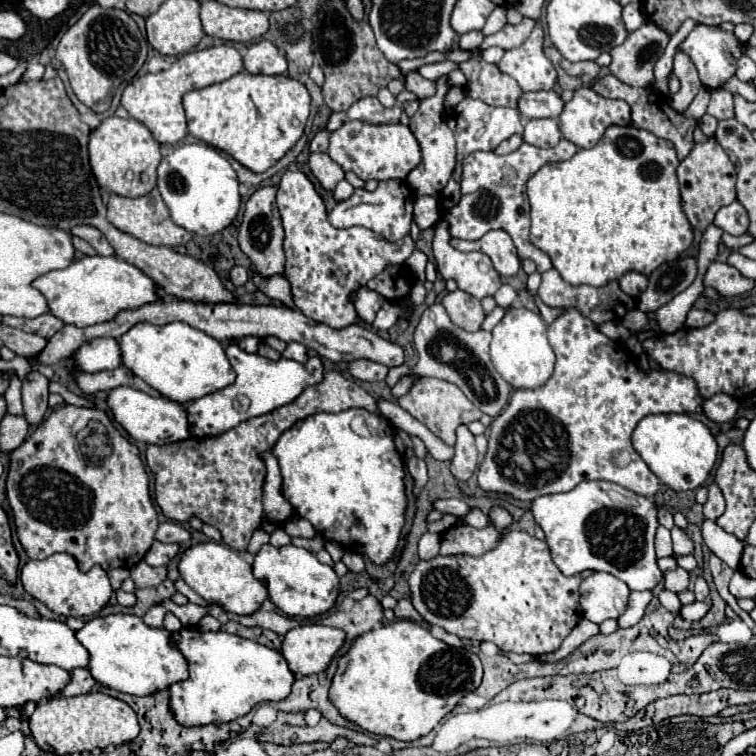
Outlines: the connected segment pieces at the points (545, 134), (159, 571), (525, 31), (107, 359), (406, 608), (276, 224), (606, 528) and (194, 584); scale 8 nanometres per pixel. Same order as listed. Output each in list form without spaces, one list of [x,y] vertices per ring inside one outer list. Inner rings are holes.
[[[530,119],[524,127],[524,141],[534,147],[554,147],[562,139],[556,119]]]
[[[142,561],[142,563],[134,565],[130,569],[130,573],[132,573],[132,579],[134,579],[136,587],[156,587],[166,579],[166,565],[152,567],[146,561]]]
[[[526,17],[520,25],[506,25],[506,27],[500,29],[498,33],[484,37],[480,49],[484,51],[484,49],[488,49],[488,47],[492,47],[492,45],[502,47],[502,49],[514,49],[514,47],[522,45],[522,43],[528,39],[528,35],[530,35],[530,31],[534,29],[536,23],[538,23],[536,19],[528,19],[528,17]]]
[[[92,339],[76,351],[74,361],[86,373],[106,371],[122,365],[122,351],[116,339]]]
[[[400,599],[398,605],[394,607],[394,615],[398,619],[409,619],[416,621],[423,621],[423,617],[414,609],[410,599]]]
[[[262,187],[258,189],[246,203],[244,219],[238,231],[238,243],[240,249],[250,257],[252,265],[262,277],[272,277],[272,275],[282,275],[284,273],[284,249],[282,249],[282,239],[284,239],[284,229],[280,223],[280,213],[276,209],[276,189],[274,187]]]
[[[582,481],[568,493],[534,499],[530,511],[546,533],[546,543],[552,551],[554,563],[566,577],[582,571],[606,571],[622,579],[632,591],[652,591],[662,581],[662,571],[654,551],[658,507],[648,497],[636,495],[614,483],[608,483],[606,491],[598,481]],[[610,491],[632,497],[614,499]]]
[[[200,543],[182,553],[180,559],[180,575],[182,579],[208,603],[220,605],[222,609],[236,613],[236,615],[254,615],[262,607],[262,603],[268,599],[266,581],[256,579],[252,575],[252,565],[242,559],[240,553],[234,549],[222,545],[222,543]]]

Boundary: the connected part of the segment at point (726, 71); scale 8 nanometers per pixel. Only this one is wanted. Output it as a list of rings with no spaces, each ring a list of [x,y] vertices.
[[[696,25],[680,49],[694,61],[702,83],[708,89],[718,89],[734,75],[744,45],[734,33],[720,27]]]

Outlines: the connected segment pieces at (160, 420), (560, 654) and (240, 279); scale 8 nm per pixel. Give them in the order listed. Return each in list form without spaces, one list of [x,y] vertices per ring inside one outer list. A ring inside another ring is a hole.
[[[116,387],[108,395],[108,405],[114,413],[114,419],[136,441],[142,441],[148,445],[150,443],[164,445],[164,443],[176,443],[176,441],[184,441],[184,439],[192,437],[184,405],[170,401],[166,397],[150,397],[148,393],[132,389],[132,387]]]
[[[580,619],[578,625],[572,629],[572,633],[564,639],[562,647],[556,651],[556,653],[550,653],[550,655],[540,655],[542,661],[560,661],[564,657],[568,657],[574,649],[578,649],[586,639],[590,639],[592,635],[598,633],[598,625],[596,623],[590,623],[588,619]]]
[[[234,265],[232,271],[230,271],[230,281],[232,281],[236,287],[240,287],[240,285],[246,283],[246,279],[248,279],[248,271],[246,271],[246,267]]]

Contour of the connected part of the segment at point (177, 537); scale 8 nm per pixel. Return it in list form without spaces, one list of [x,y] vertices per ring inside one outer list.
[[[166,521],[156,529],[156,541],[160,543],[184,543],[188,539],[190,539],[190,533],[180,523]]]

